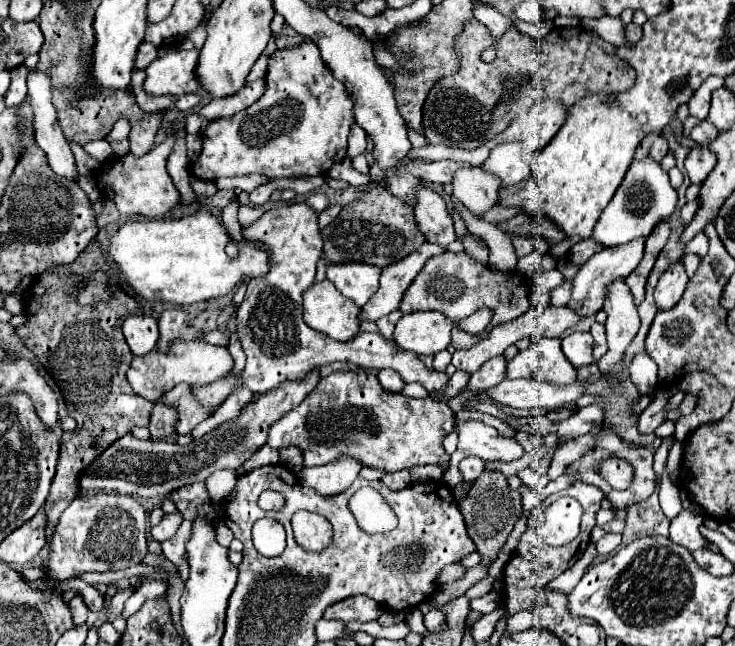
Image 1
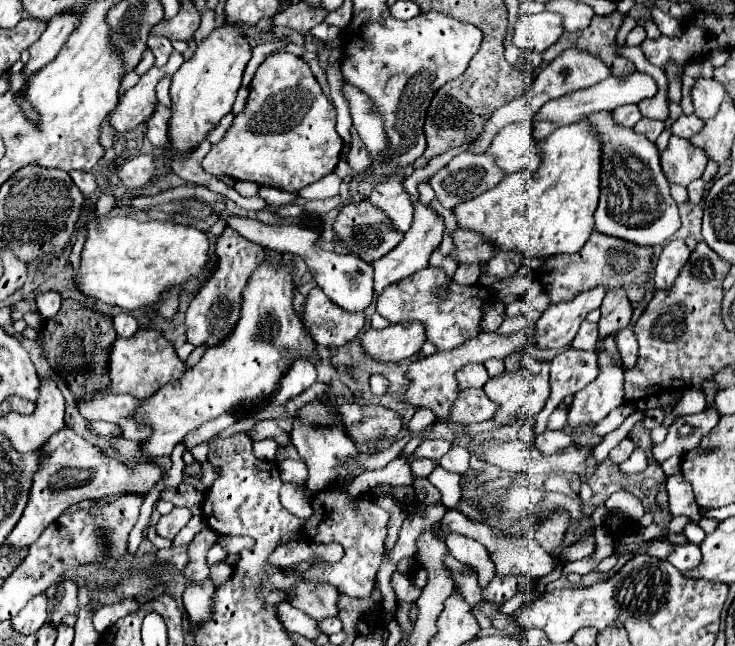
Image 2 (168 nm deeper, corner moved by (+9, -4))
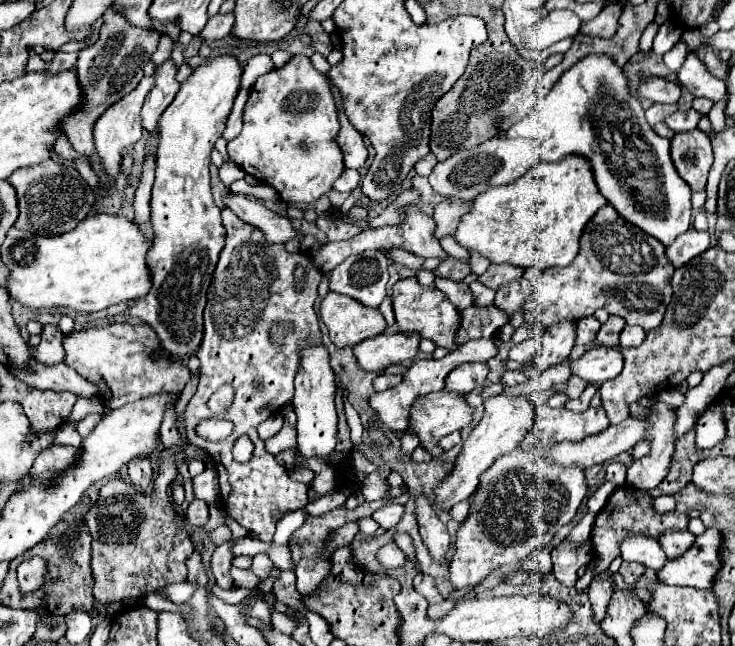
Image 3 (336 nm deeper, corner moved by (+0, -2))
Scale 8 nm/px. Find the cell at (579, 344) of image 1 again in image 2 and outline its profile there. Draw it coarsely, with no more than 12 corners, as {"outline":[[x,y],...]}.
{"outline":[[565,348],[551,360],[549,414],[599,376],[597,352]]}

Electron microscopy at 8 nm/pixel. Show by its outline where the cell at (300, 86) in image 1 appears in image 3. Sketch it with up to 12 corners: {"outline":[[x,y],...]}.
{"outline":[[294,54],[250,88],[228,156],[310,204],[344,172],[326,76]]}

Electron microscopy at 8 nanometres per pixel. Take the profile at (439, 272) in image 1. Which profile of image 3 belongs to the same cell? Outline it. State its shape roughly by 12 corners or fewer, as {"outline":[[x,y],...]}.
{"outline":[[416,276],[392,286],[400,332],[456,350],[460,310]]}

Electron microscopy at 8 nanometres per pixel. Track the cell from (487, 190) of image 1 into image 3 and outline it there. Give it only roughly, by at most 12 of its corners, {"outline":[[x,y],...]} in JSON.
{"outline":[[490,138],[438,162],[444,198],[472,200],[538,162],[524,138]]}

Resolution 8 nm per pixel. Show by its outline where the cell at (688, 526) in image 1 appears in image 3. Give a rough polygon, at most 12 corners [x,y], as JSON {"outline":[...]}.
{"outline":[[626,538],[622,560],[652,570],[666,564],[666,554],[654,538]]}

